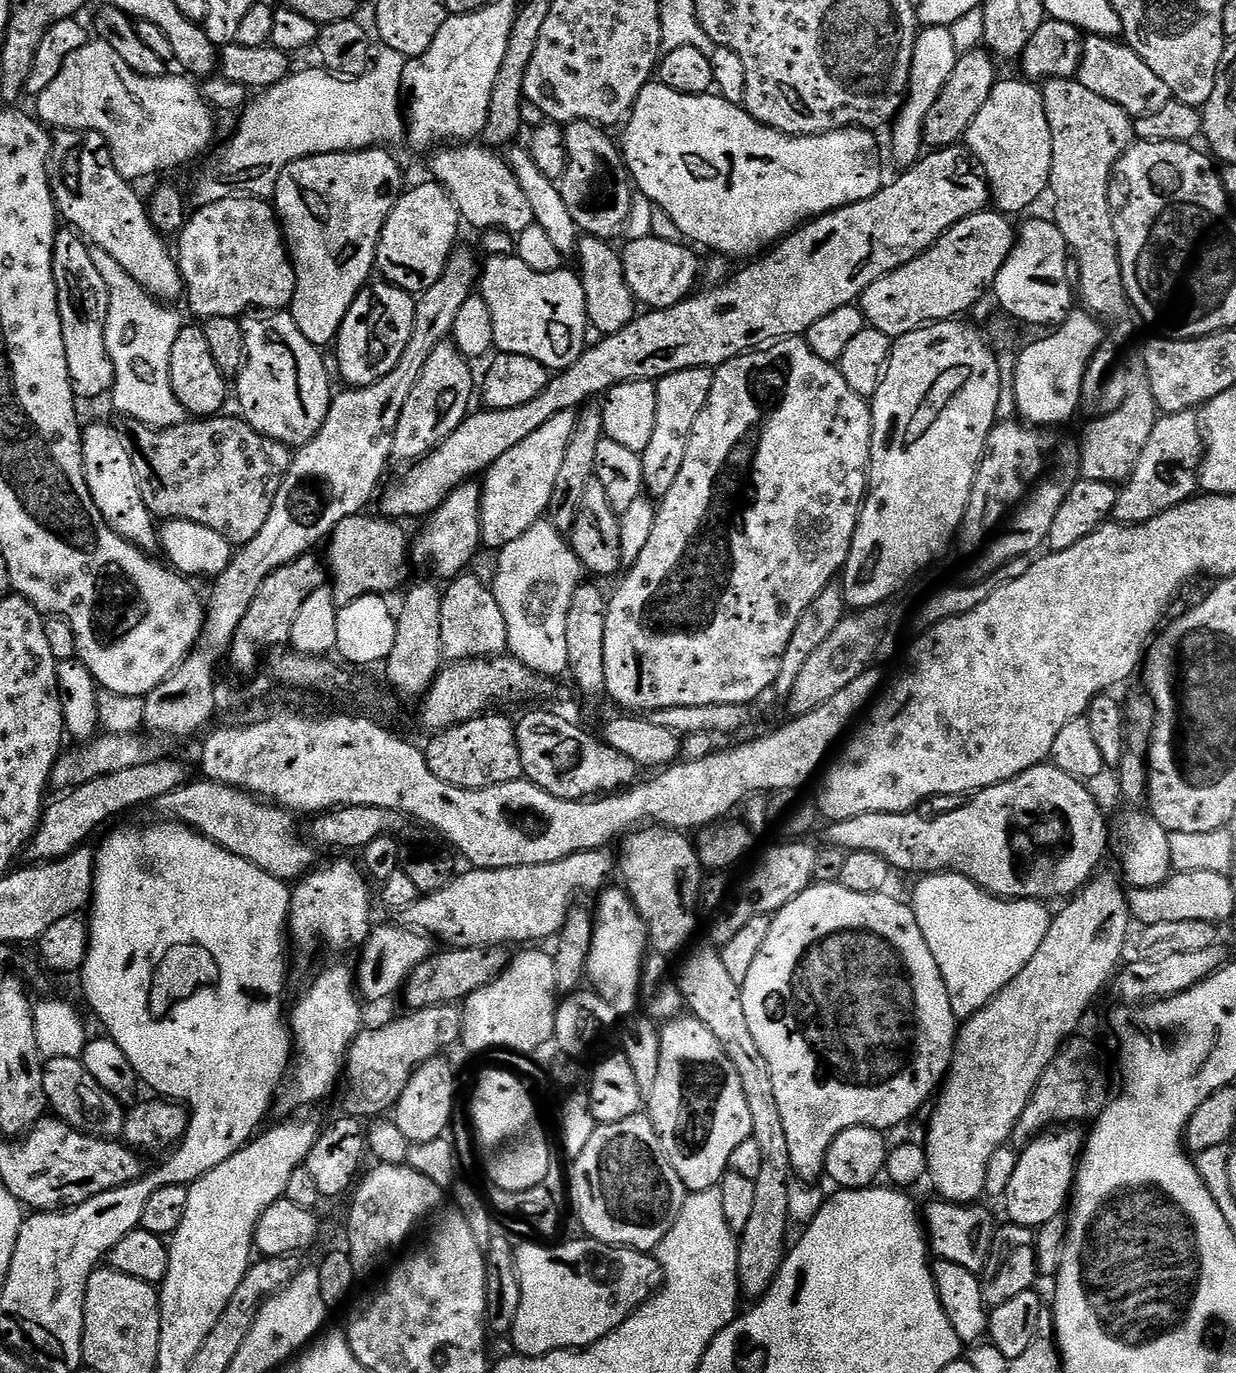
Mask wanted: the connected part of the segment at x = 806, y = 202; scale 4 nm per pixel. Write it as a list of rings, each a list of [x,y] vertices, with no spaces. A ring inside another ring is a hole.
[[[649,82],[632,104],[632,110],[628,113],[623,128],[622,155],[635,191],[652,201],[657,209],[661,208],[672,219],[673,226],[682,235],[689,236],[693,240],[693,242],[691,241],[693,245],[701,244],[704,248],[713,248],[716,251],[713,253],[724,258],[733,258],[732,256],[755,257],[757,254],[763,253],[769,246],[783,240],[789,232],[799,228],[801,224],[815,217],[823,216],[826,212],[832,212],[836,208],[844,208],[848,204],[862,202],[875,194],[882,186],[880,156],[876,153],[876,140],[872,137],[875,135],[869,129],[839,128],[833,132],[823,132],[817,136],[787,136],[784,132],[767,128],[765,124],[759,124],[749,112],[744,111],[741,105],[726,102],[718,94],[702,96],[678,94],[678,90],[670,90],[664,84]]]

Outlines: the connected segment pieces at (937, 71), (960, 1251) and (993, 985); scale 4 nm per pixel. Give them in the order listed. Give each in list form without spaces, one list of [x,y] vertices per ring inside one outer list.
[[[921,27],[917,31],[914,42],[914,58],[910,62],[908,93],[890,128],[892,131],[892,156],[900,163],[900,166],[911,166],[920,159],[922,149],[925,147],[922,133],[924,119],[930,112],[930,106],[934,106],[934,102],[938,100],[938,94],[942,94],[942,86],[946,86],[946,78],[950,78],[950,73],[954,70],[957,55],[951,28]]]
[[[939,1198],[933,1199],[933,1204],[928,1209],[923,1209],[922,1224],[926,1229],[926,1239],[931,1255],[936,1260],[954,1262],[954,1266],[966,1266],[966,1270],[977,1274],[983,1273],[988,1255],[992,1249],[992,1239],[998,1227],[998,1220],[992,1217],[992,1212],[988,1208],[983,1208],[983,1203],[973,1202],[970,1204],[955,1204],[949,1200]]]
[[[951,870],[945,873],[929,873],[923,875],[919,880],[921,881],[916,886],[913,885],[910,906],[915,914],[915,920],[918,922],[918,928],[930,948],[930,954],[934,956],[934,960],[938,963],[939,972],[942,974],[943,982],[946,984],[946,990],[950,997],[950,1008],[954,1011],[957,1021],[963,1022],[972,1017],[978,1010],[986,1007],[1011,980],[1018,978],[1018,974],[1022,974],[1022,966],[1026,966],[1030,962],[1030,958],[1034,958],[1038,946],[1042,946],[1042,938],[1046,938],[1048,927],[1052,925],[1052,916],[1050,912],[1044,909],[1047,907],[1039,900],[1006,900],[1003,896],[991,896],[986,889],[979,888],[972,880]]]

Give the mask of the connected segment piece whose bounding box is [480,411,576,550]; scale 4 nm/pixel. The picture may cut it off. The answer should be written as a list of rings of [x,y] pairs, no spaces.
[[[575,411],[554,414],[550,422],[545,422],[540,429],[534,430],[534,434],[530,434],[523,442],[518,442],[518,446],[506,450],[506,454],[502,454],[502,458],[498,458],[498,462],[491,464],[488,471],[483,473],[480,484],[480,542],[485,549],[505,548],[514,542],[514,538],[522,538],[530,526],[545,519],[550,506],[550,494],[554,490],[554,478],[558,478],[558,470],[562,467],[566,446],[570,446],[570,434],[574,434],[575,425]]]

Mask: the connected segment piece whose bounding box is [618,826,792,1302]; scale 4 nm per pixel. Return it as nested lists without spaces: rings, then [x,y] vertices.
[[[640,826],[635,830],[629,831],[627,835],[619,841],[620,844],[620,860],[618,856],[618,876],[622,881],[622,887],[627,892],[629,898],[636,907],[637,914],[639,914],[644,923],[647,932],[647,943],[650,945],[651,951],[662,957],[665,962],[670,962],[676,967],[676,976],[674,976],[675,984],[680,988],[680,994],[683,1003],[686,1005],[687,1011],[696,1019],[704,1023],[710,1030],[710,1034],[714,1034],[714,1038],[718,1038],[718,1042],[722,1042],[722,1050],[726,1050],[726,1054],[730,1054],[730,1062],[734,1062],[734,1070],[738,1070],[738,1079],[742,1082],[742,1094],[746,1094],[746,1103],[750,1109],[750,1118],[752,1119],[752,1139],[758,1142],[758,1147],[762,1152],[762,1170],[758,1173],[758,1178],[755,1180],[754,1186],[754,1207],[751,1210],[750,1218],[746,1222],[746,1230],[742,1230],[738,1234],[738,1243],[740,1249],[738,1250],[738,1274],[740,1275],[740,1291],[745,1297],[749,1296],[749,1301],[755,1302],[760,1297],[768,1293],[768,1287],[772,1285],[772,1279],[778,1274],[778,1270],[784,1265],[784,1257],[786,1255],[786,1245],[788,1240],[788,1226],[790,1227],[790,1219],[787,1208],[787,1194],[790,1183],[790,1173],[792,1172],[792,1163],[790,1162],[790,1150],[786,1142],[786,1130],[782,1127],[782,1114],[778,1114],[778,1100],[774,1098],[774,1082],[770,1079],[770,1066],[766,1066],[766,1058],[762,1058],[762,1050],[758,1050],[758,1042],[754,1042],[754,1034],[750,1031],[750,1026],[746,1022],[746,1010],[742,1007],[742,994],[740,993],[742,985],[734,982],[734,978],[730,978],[726,966],[722,963],[719,951],[711,943],[703,944],[702,941],[696,937],[696,912],[698,916],[698,897],[702,891],[702,876],[700,880],[700,872],[702,873],[702,865],[700,863],[700,856],[696,853],[696,845],[691,839],[687,840],[683,831],[674,828],[665,828],[663,826]]]

